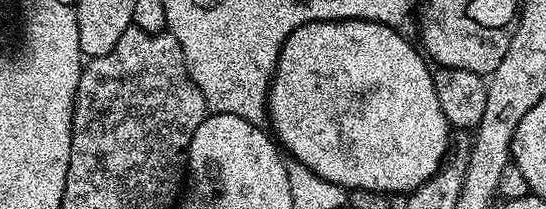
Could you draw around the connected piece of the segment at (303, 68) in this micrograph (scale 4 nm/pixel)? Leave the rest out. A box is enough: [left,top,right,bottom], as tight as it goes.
[266,19,452,193]

